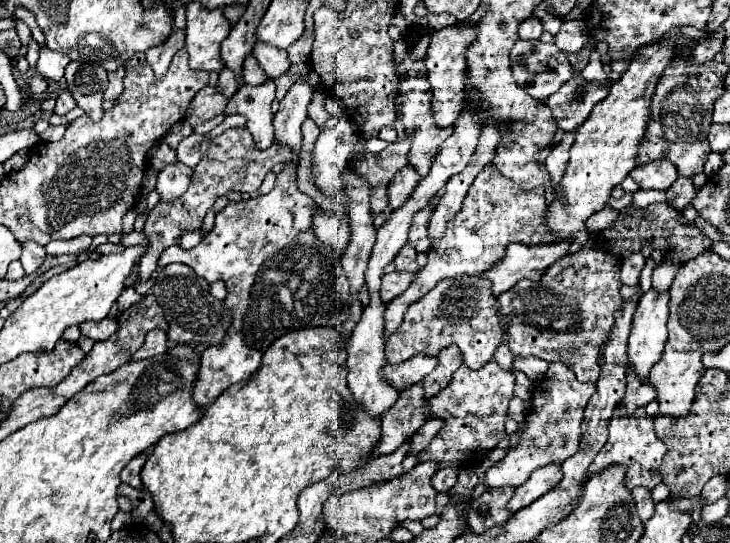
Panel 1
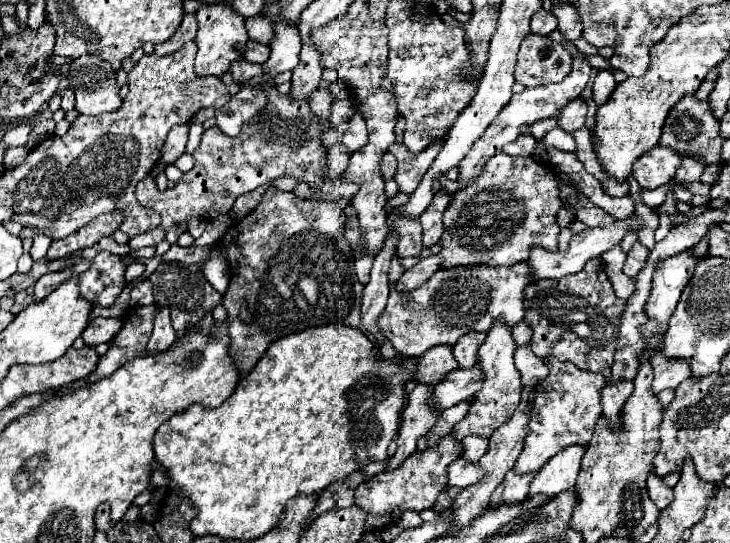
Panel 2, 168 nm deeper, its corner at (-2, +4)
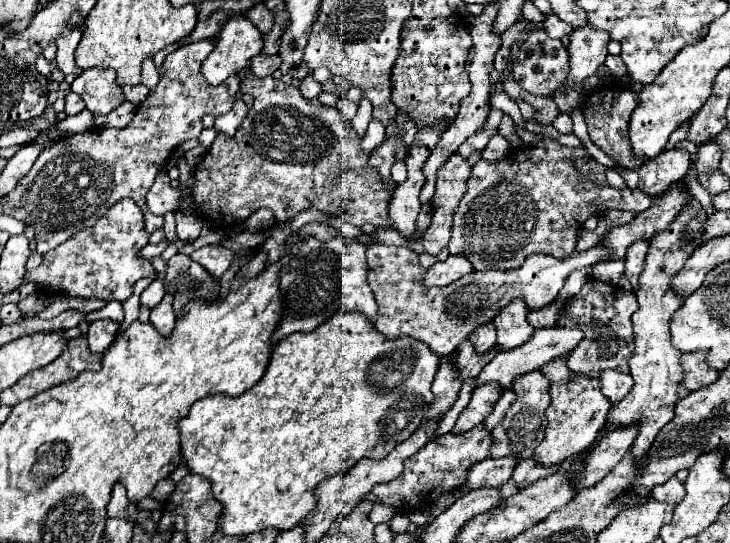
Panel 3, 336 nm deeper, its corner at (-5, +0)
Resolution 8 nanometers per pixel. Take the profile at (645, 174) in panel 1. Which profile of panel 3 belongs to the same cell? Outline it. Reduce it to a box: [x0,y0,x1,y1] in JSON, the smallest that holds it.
[639,150,691,196]

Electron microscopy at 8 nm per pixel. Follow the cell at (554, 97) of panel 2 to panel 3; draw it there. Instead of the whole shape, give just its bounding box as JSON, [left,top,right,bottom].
[555,26,609,94]

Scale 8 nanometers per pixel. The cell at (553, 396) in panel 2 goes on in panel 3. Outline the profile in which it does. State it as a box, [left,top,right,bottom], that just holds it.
[533,356,611,466]

